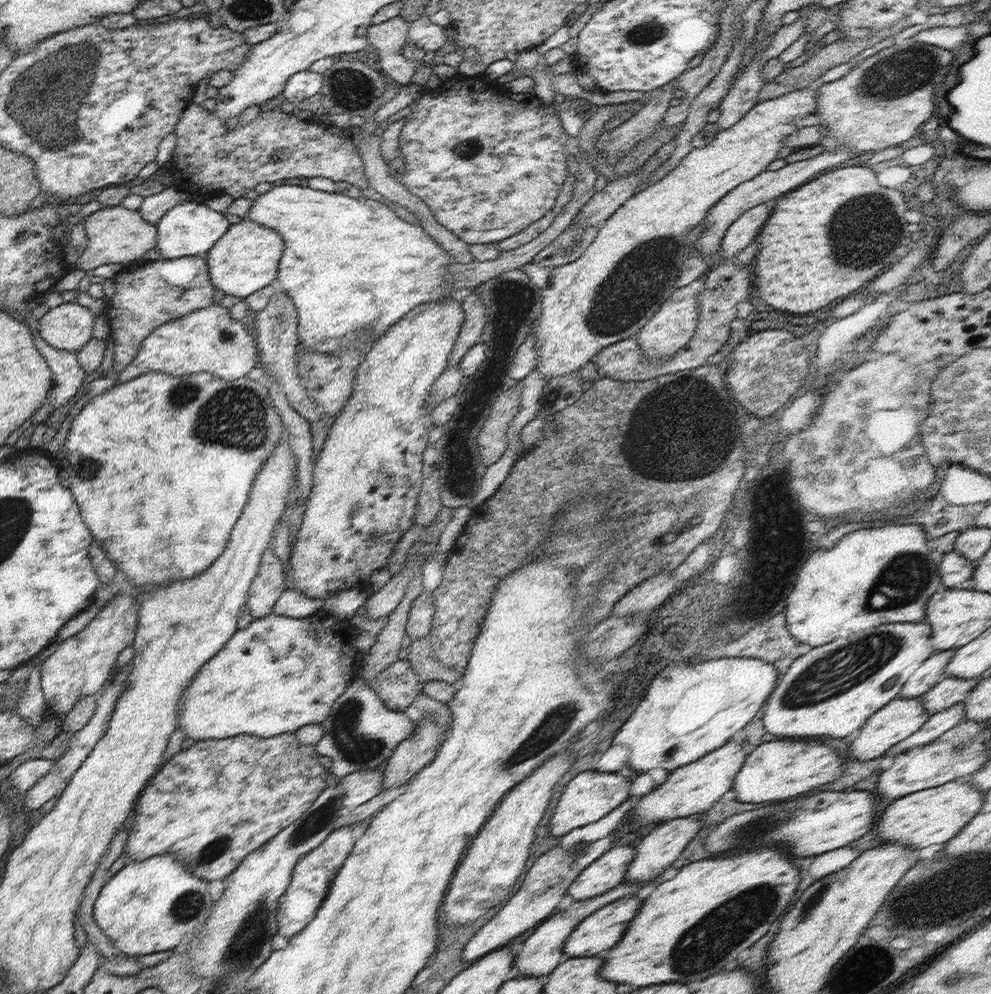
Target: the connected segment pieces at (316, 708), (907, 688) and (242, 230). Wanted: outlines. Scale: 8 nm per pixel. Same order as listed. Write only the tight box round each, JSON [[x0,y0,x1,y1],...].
[[177,612,361,740],[896,649,957,698],[207,216,284,299]]

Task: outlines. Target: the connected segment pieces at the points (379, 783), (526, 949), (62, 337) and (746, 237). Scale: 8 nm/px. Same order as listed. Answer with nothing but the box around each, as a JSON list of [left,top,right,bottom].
[[340,768,383,808],[510,882,640,978],[39,300,96,354],[721,200,778,257]]

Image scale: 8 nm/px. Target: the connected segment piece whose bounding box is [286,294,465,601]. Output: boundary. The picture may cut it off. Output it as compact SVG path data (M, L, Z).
M461 294L452 295L452 297L446 296L443 301L423 302L422 305L410 309L410 312L407 312L399 322L396 322L378 340L373 342L366 359L358 366L356 371L352 395L348 396L348 403L345 403L344 408L340 411L340 414L328 431L324 446L316 460L311 493L306 500L299 534L295 543L292 544L288 579L286 579L288 589L296 588L297 591L305 594L304 596L318 598L322 601L327 600L330 596L336 596L336 593L350 590L354 586L369 590L369 580L372 572L386 567L386 561L392 554L395 544L409 528L412 528L412 525L416 524L415 514L419 501L419 492L423 485L423 452L427 447L430 432L435 427L431 415L432 408L428 407L426 403L432 394L434 382L448 368L448 360L458 335L460 335L464 316Z

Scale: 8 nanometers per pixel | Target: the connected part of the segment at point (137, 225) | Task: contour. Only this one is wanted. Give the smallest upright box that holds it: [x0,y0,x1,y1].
[73,205,157,271]

